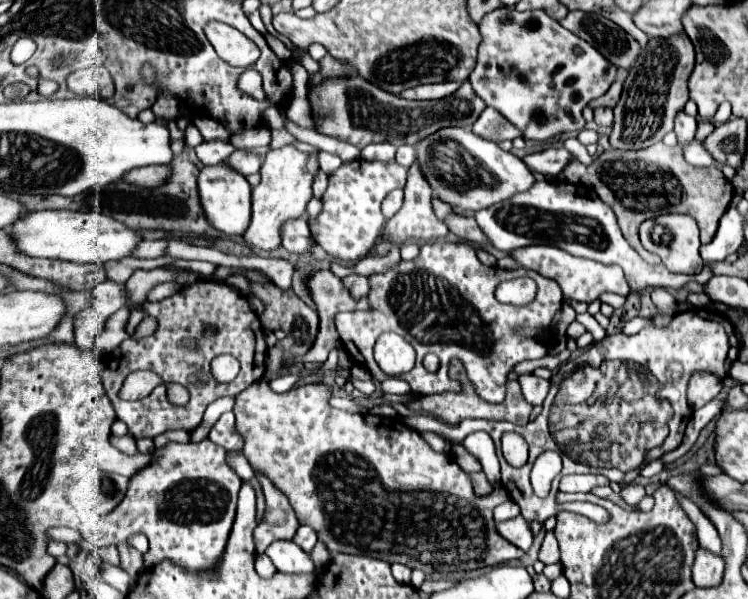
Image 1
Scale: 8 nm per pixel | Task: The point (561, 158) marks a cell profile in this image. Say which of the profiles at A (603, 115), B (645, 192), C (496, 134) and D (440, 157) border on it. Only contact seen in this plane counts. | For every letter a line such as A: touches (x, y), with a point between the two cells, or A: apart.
A: apart
B: touches (564, 166)
C: apart
D: touches (526, 165)

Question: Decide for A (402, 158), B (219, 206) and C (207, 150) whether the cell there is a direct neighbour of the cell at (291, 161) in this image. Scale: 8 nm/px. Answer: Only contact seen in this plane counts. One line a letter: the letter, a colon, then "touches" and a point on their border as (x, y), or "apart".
A: apart
B: touches (250, 212)
C: apart

